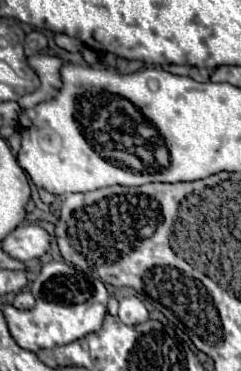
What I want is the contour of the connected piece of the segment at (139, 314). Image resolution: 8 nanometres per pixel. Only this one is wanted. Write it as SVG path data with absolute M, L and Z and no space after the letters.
M124 297L124 299L120 299L118 317L126 325L138 325L138 323L148 321L148 311L146 311L144 303L138 297Z

